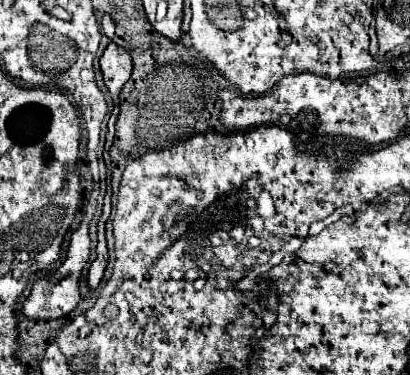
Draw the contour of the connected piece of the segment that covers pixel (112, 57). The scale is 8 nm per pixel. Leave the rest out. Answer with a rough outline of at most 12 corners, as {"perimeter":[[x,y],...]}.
{"perimeter":[[109,42],[99,60],[111,100],[131,76],[131,56]]}

